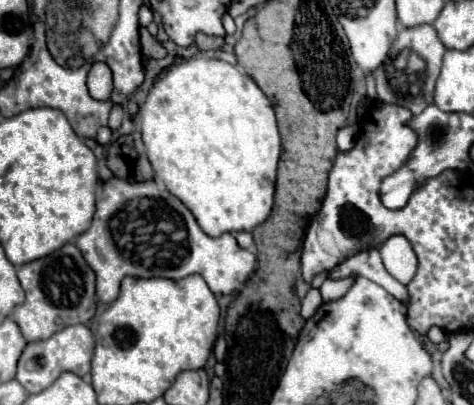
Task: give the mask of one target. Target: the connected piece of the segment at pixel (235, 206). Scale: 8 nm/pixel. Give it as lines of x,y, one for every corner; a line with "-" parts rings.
192,58
160,76
140,106
140,134
156,178
198,220
208,236
254,230
273,208
280,136
272,102
236,66
214,58

